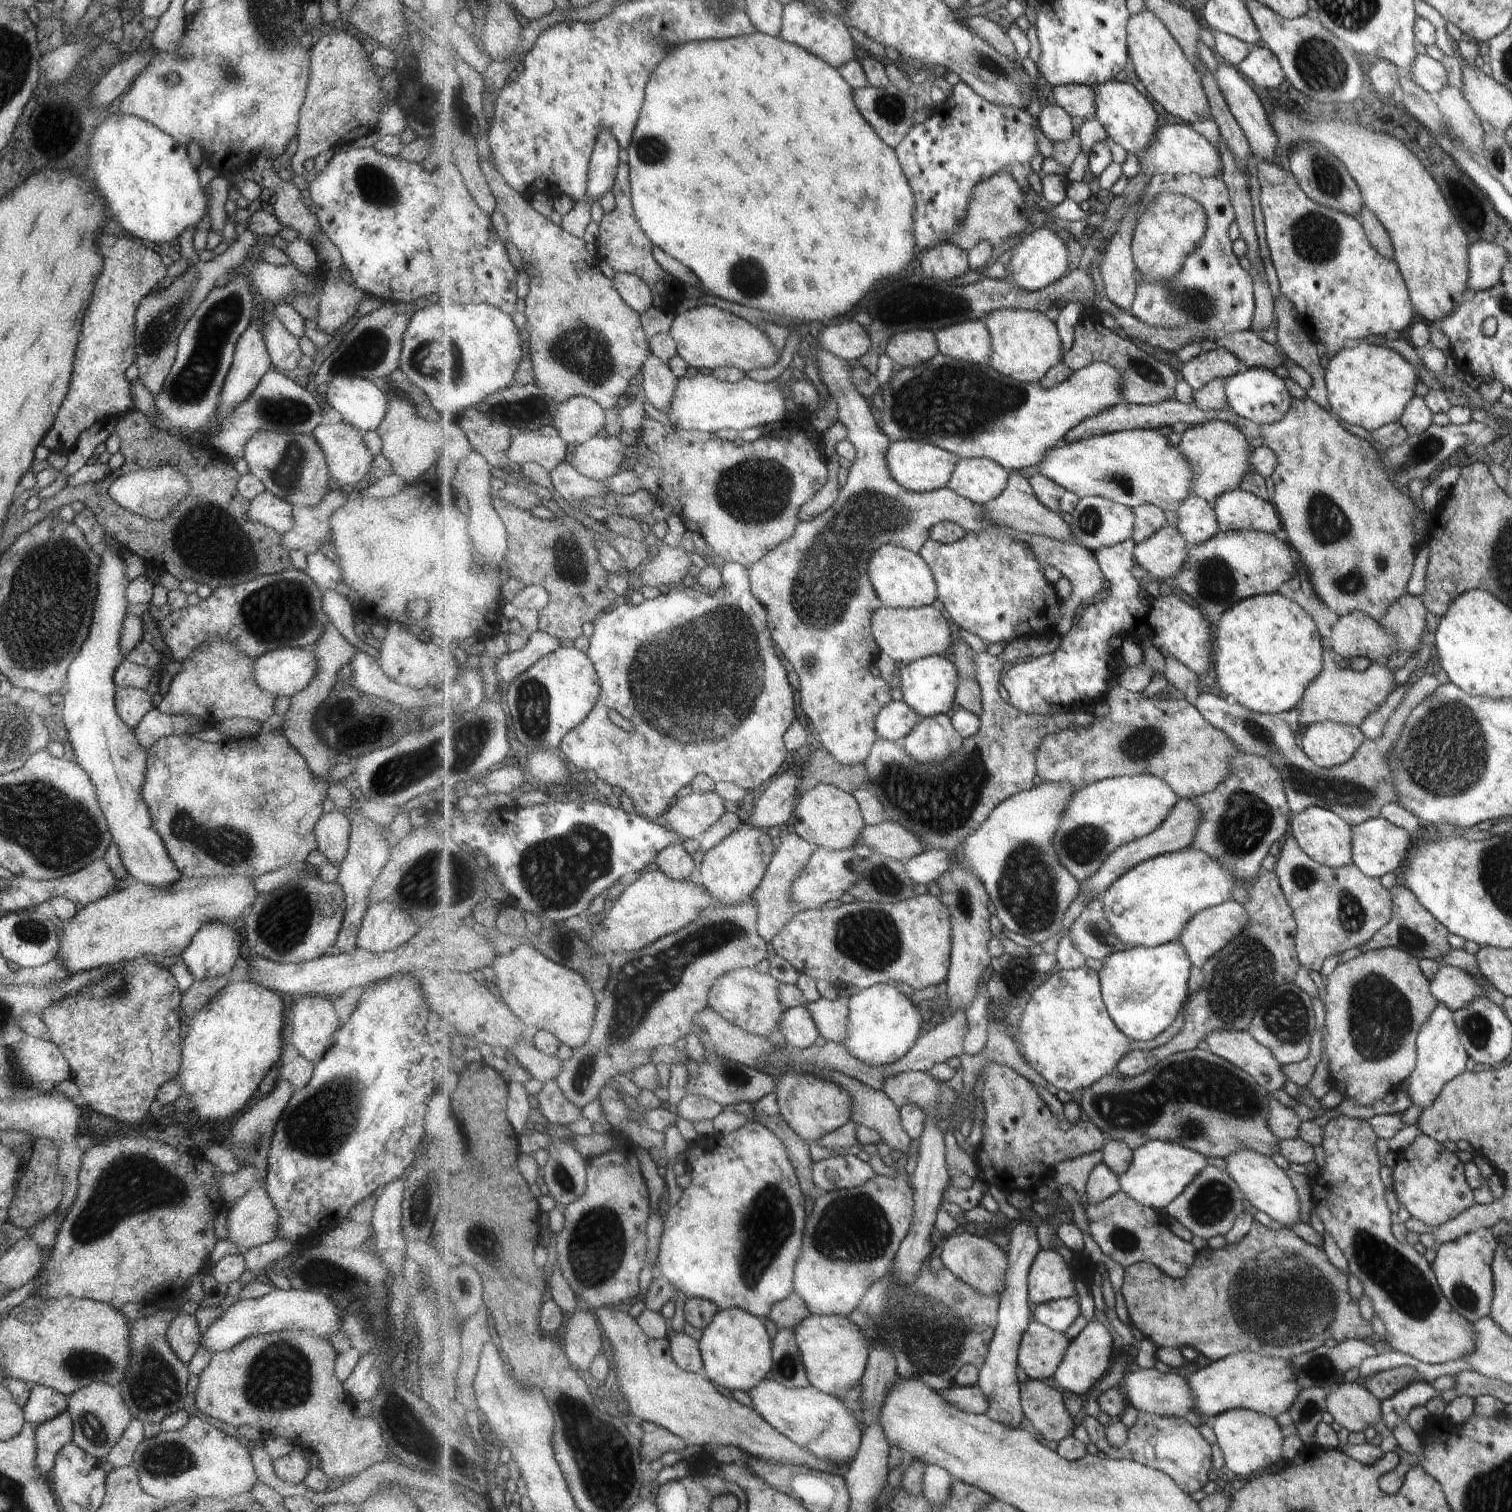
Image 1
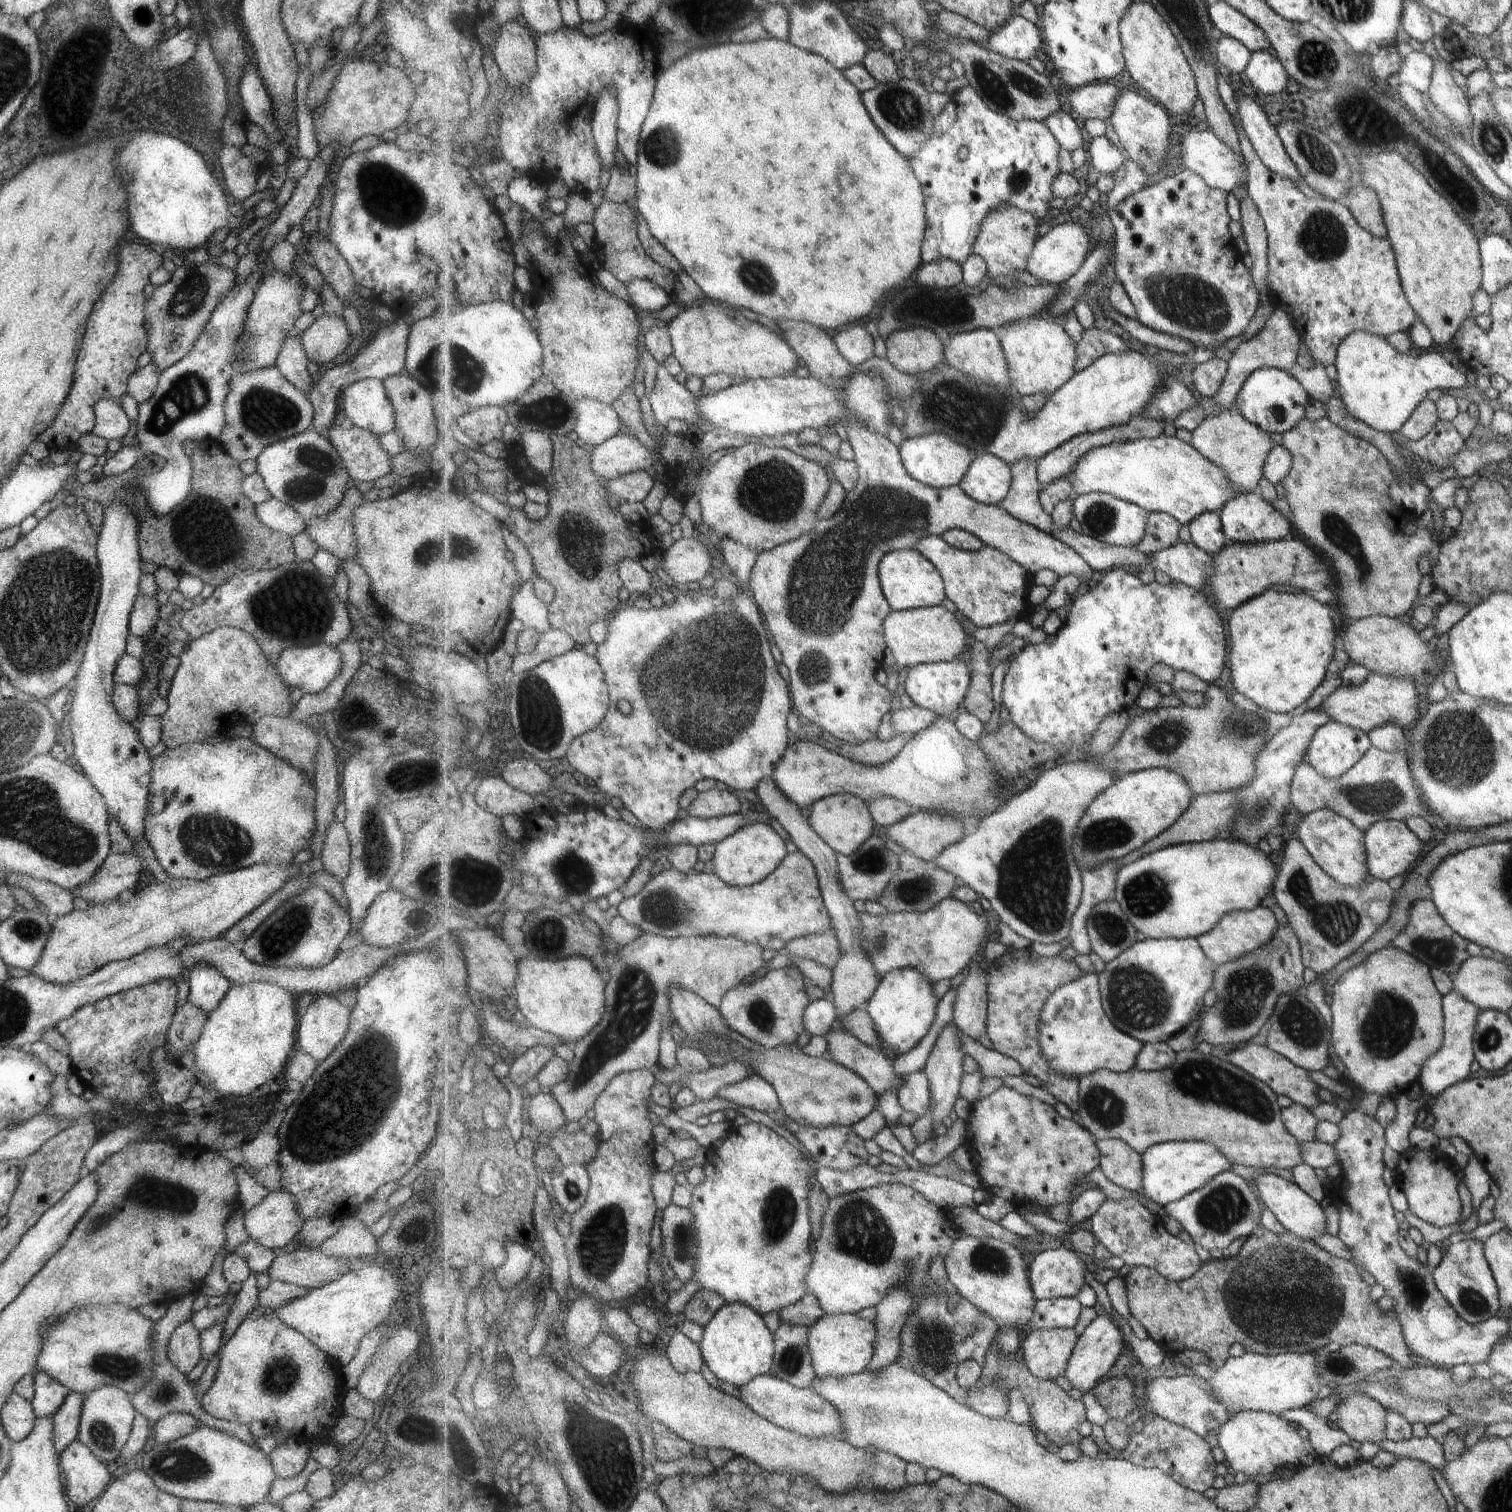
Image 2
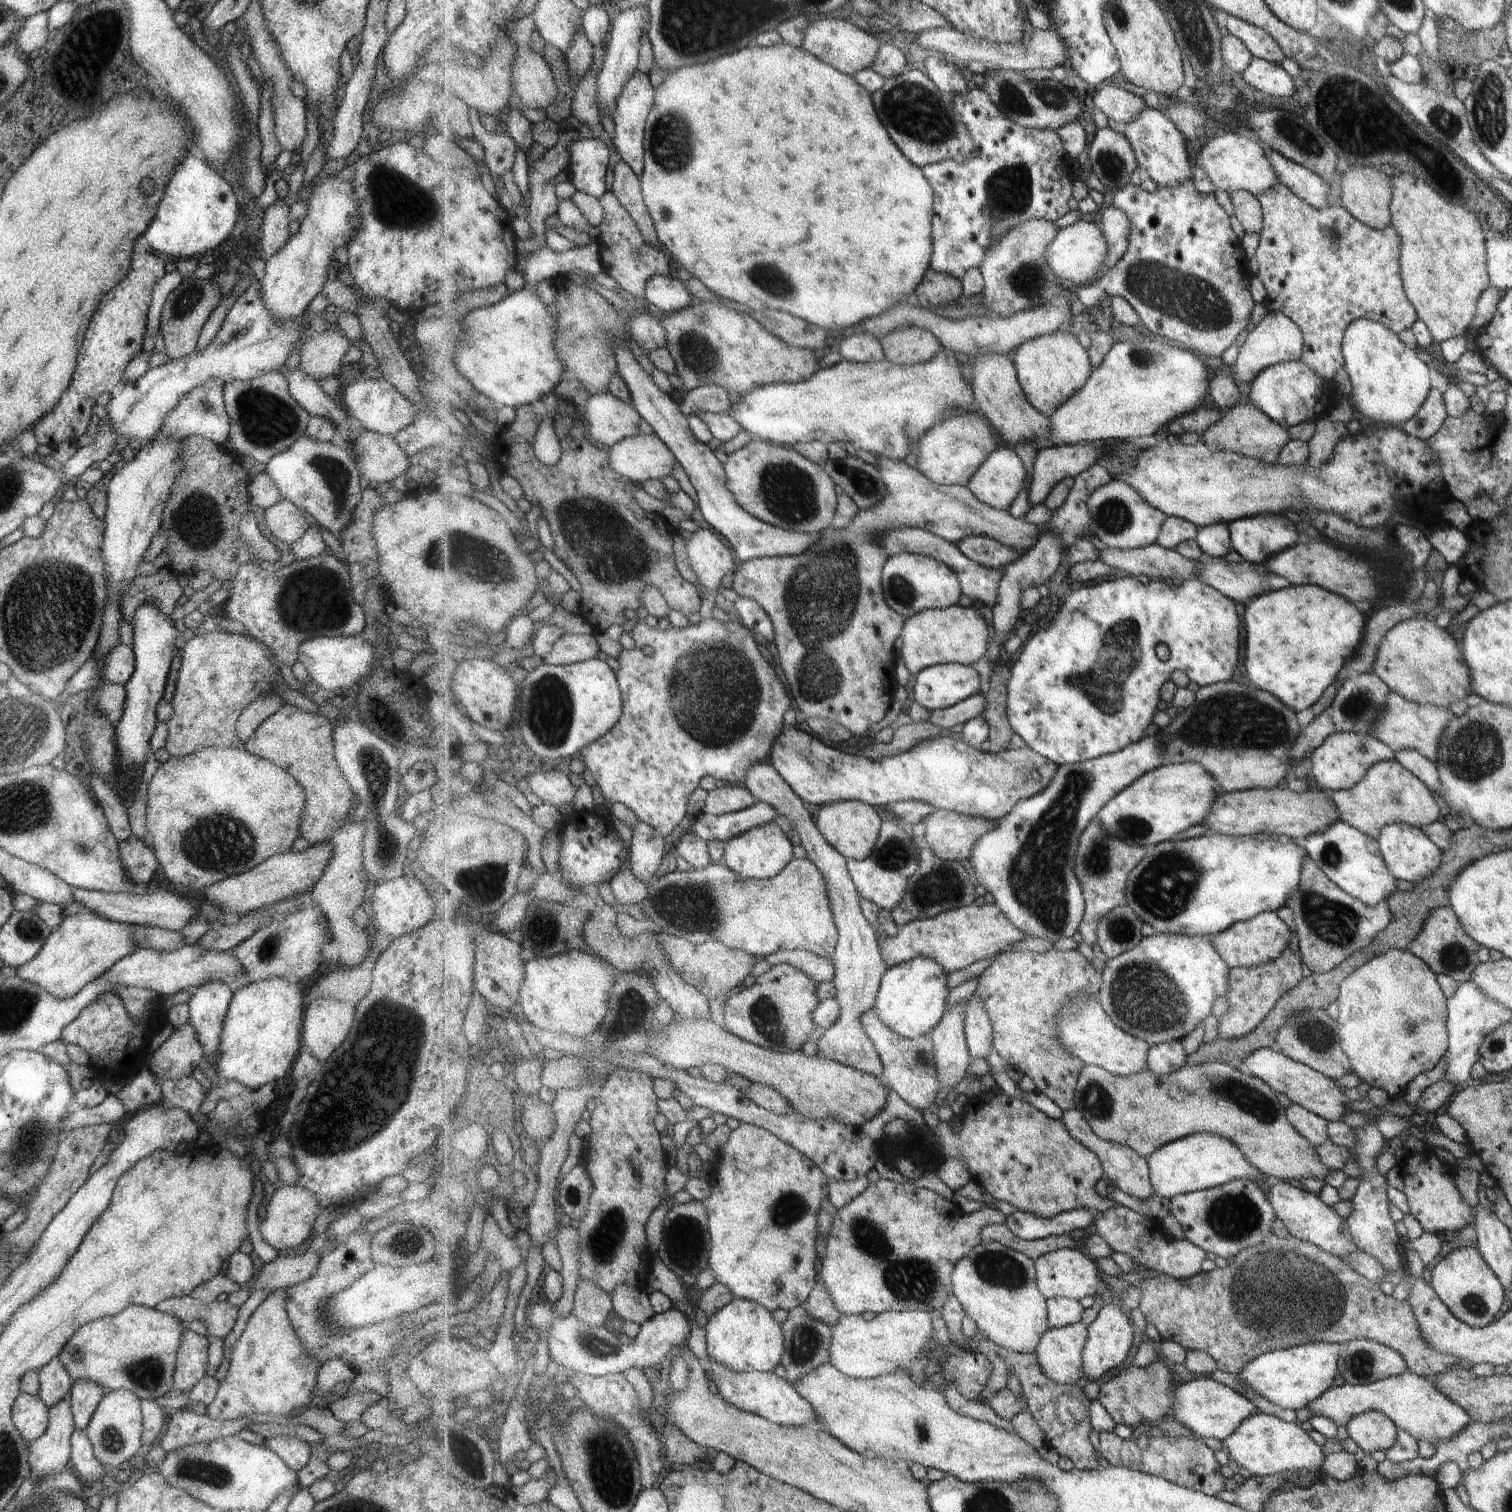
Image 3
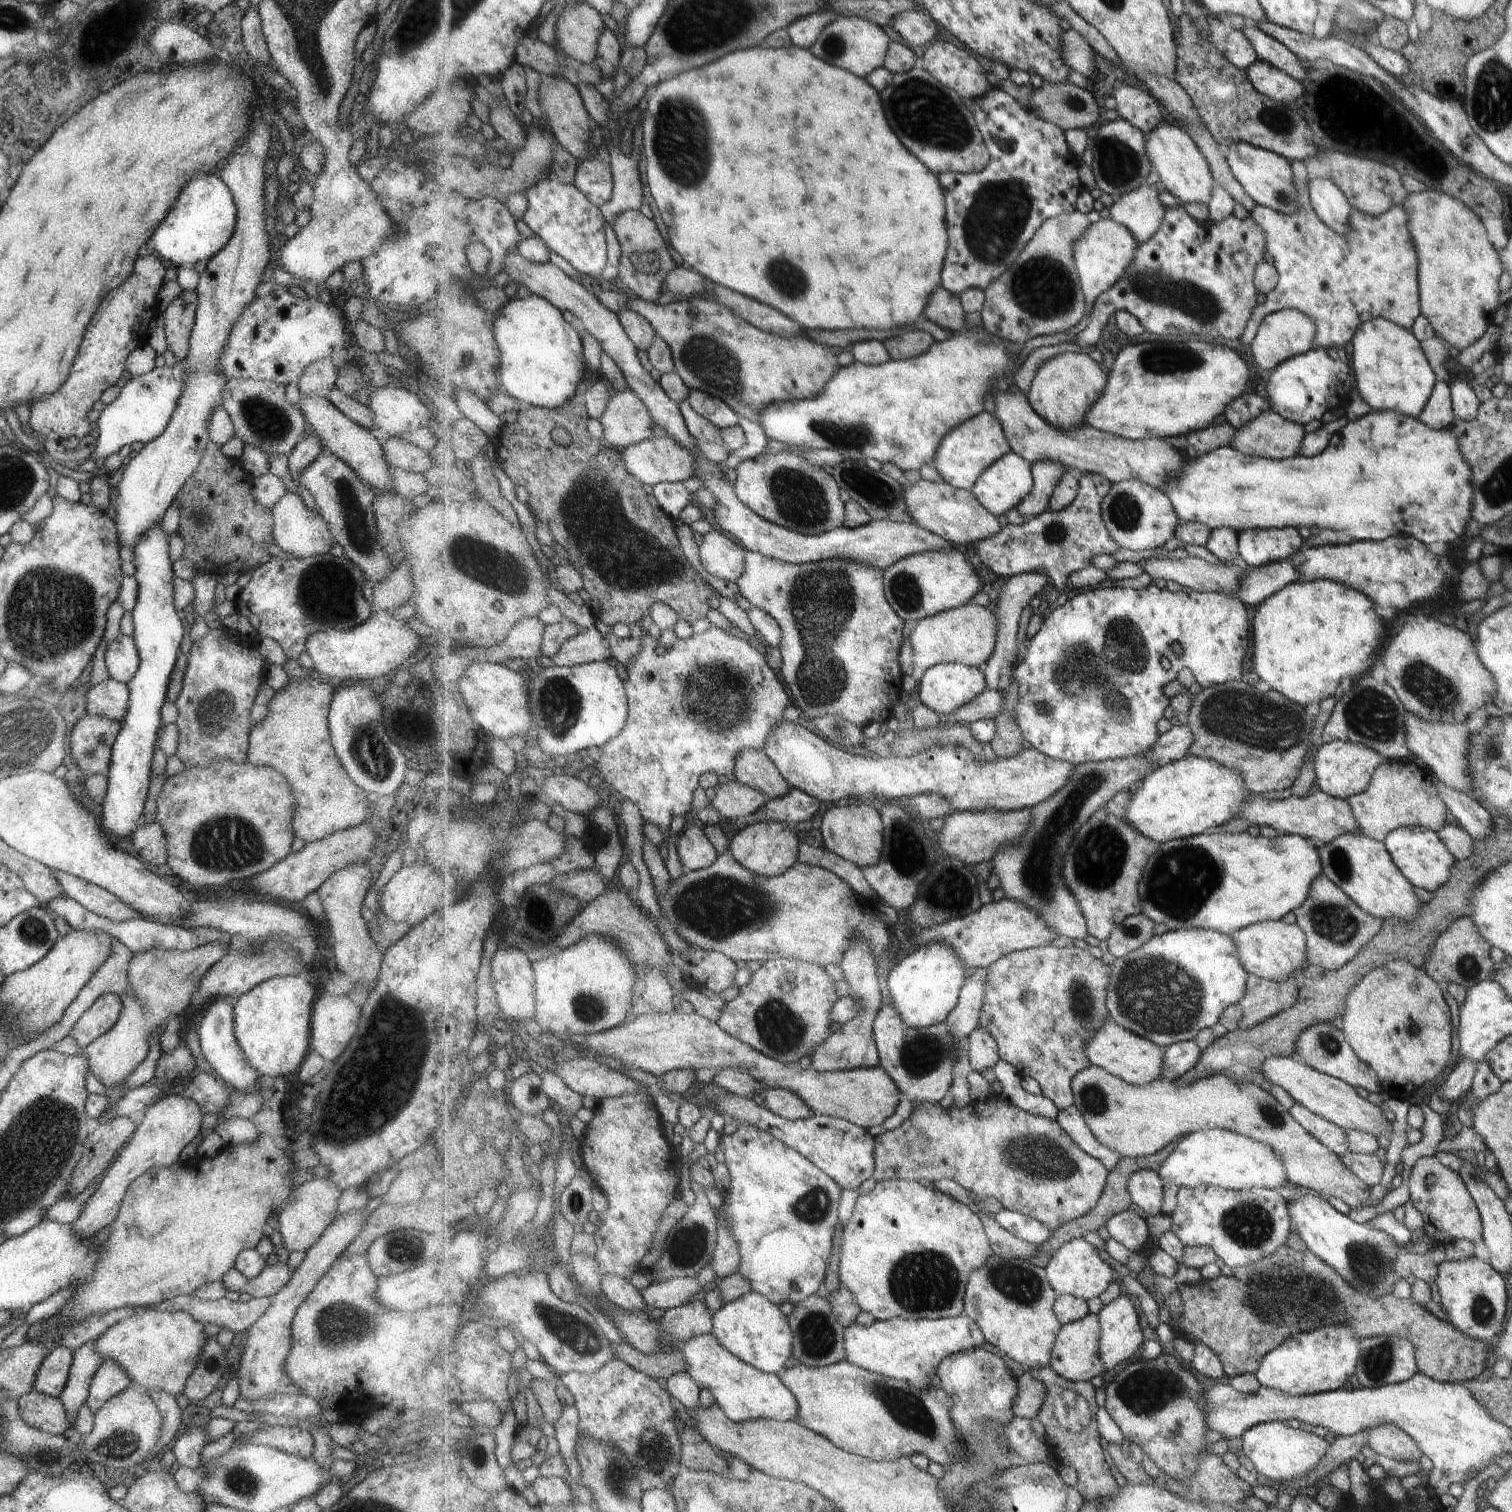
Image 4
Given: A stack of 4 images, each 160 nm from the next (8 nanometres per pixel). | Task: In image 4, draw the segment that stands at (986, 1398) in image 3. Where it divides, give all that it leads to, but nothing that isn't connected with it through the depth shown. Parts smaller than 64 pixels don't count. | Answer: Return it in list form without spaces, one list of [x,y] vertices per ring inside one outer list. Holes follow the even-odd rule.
[[[1053,1367],[1025,1370],[1020,1378],[1020,1392],[1016,1399],[1017,1416],[1028,1419],[1039,1419],[1046,1426],[1046,1443],[1053,1448],[1053,1454],[1064,1465],[1071,1465],[1077,1471],[1079,1484],[1076,1489],[1085,1499],[1099,1499],[1104,1495],[1115,1495],[1120,1488],[1118,1477],[1107,1465],[1105,1452],[1101,1448],[1101,1433],[1096,1416],[1100,1409],[1095,1402],[1097,1388],[1090,1381],[1072,1381],[1062,1377]]]

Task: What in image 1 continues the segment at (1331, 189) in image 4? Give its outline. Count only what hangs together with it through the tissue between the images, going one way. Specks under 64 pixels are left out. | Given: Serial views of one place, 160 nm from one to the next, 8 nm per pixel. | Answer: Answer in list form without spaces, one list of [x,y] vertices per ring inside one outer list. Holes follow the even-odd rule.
[[[1218,58],[1216,77],[1221,87],[1221,92],[1225,95],[1225,100],[1231,109],[1231,116],[1235,119],[1237,126],[1245,135],[1250,152],[1257,160],[1268,162],[1272,160],[1276,152],[1276,134],[1271,128],[1268,116],[1261,107],[1259,99],[1253,90],[1247,85],[1247,82],[1241,78],[1241,74],[1236,71],[1236,68],[1227,62]]]

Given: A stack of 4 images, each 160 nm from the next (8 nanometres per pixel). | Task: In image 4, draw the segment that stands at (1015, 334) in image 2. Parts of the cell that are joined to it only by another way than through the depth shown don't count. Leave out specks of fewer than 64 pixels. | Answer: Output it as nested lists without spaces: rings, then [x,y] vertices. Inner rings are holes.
[[[1063,353],[1042,364],[1031,382],[1027,393],[1034,409],[1049,424],[1060,429],[1086,426],[1086,415],[1102,398],[1108,383],[1108,371],[1091,356],[1082,353]]]

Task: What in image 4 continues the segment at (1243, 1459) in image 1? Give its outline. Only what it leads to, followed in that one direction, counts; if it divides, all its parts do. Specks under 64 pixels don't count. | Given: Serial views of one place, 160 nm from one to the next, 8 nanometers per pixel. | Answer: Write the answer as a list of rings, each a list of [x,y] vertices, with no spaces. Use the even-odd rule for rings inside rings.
[[[1281,1421],[1255,1425],[1242,1435],[1241,1450],[1264,1482],[1289,1481],[1306,1475],[1309,1471],[1314,1470],[1317,1463],[1323,1458],[1324,1452],[1327,1452],[1330,1447],[1323,1437],[1299,1428],[1288,1427]]]

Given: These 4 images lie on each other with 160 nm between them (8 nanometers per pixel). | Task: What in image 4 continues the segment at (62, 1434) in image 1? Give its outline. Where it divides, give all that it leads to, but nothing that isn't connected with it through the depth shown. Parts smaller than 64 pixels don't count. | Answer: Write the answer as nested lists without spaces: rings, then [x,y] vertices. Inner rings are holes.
[[[103,1359],[91,1377],[85,1403],[94,1414],[110,1396],[129,1386],[134,1385],[127,1373],[113,1359]]]

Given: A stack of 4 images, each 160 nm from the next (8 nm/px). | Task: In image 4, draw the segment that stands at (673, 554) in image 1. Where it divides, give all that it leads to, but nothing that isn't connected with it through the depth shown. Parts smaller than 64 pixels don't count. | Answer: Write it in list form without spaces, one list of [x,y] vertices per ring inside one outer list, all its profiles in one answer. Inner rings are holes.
[[[714,530],[703,538],[700,555],[705,568],[713,576],[729,582],[737,582],[746,569],[746,548],[741,543]]]

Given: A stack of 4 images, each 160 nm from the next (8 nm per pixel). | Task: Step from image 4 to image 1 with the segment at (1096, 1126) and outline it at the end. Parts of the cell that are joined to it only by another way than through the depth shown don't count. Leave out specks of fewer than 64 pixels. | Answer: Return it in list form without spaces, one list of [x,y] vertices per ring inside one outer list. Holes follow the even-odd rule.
[[[1195,1049],[1172,1054],[1136,1077],[1122,1077],[1113,1072],[1084,1088],[1082,1096],[1080,1106],[1088,1118],[1109,1139],[1125,1141],[1133,1150],[1150,1140],[1159,1139],[1185,1145],[1206,1157],[1218,1156],[1225,1160],[1234,1153],[1247,1149],[1277,1159],[1279,1140],[1268,1128],[1266,1120],[1270,1094],[1252,1076],[1210,1050]]]

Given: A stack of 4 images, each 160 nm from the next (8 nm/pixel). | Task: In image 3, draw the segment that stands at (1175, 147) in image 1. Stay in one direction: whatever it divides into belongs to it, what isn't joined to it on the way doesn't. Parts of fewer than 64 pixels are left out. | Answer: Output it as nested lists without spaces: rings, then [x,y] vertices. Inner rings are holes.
[[[1235,129],[1208,140],[1200,149],[1197,161],[1201,162],[1202,168],[1205,169],[1217,190],[1225,192],[1242,190],[1258,197],[1269,191],[1275,184],[1279,184],[1261,145],[1251,140],[1249,135]]]

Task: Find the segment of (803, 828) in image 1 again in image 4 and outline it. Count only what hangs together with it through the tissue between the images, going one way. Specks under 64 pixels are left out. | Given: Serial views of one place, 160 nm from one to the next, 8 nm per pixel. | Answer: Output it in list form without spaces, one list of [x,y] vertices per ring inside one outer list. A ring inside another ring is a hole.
[[[867,802],[835,804],[822,816],[820,834],[825,846],[857,866],[874,867],[883,858],[885,836],[884,822],[880,811]]]

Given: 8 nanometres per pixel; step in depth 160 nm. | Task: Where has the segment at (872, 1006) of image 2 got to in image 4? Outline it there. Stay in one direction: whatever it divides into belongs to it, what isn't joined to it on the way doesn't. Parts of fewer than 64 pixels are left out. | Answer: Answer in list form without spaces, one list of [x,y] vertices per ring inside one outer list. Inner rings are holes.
[[[931,941],[917,946],[889,973],[891,1005],[911,1028],[922,1029],[945,1023],[951,1011],[958,1007],[966,983],[965,967],[963,957],[949,941]]]

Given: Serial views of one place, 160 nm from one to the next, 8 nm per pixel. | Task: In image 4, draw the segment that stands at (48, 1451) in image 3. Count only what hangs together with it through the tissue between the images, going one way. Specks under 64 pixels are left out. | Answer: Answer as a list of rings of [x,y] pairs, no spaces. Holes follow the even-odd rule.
[[[87,1340],[72,1351],[67,1382],[58,1396],[70,1424],[80,1404],[85,1402],[91,1377],[102,1361],[102,1356],[94,1349],[94,1340]]]

